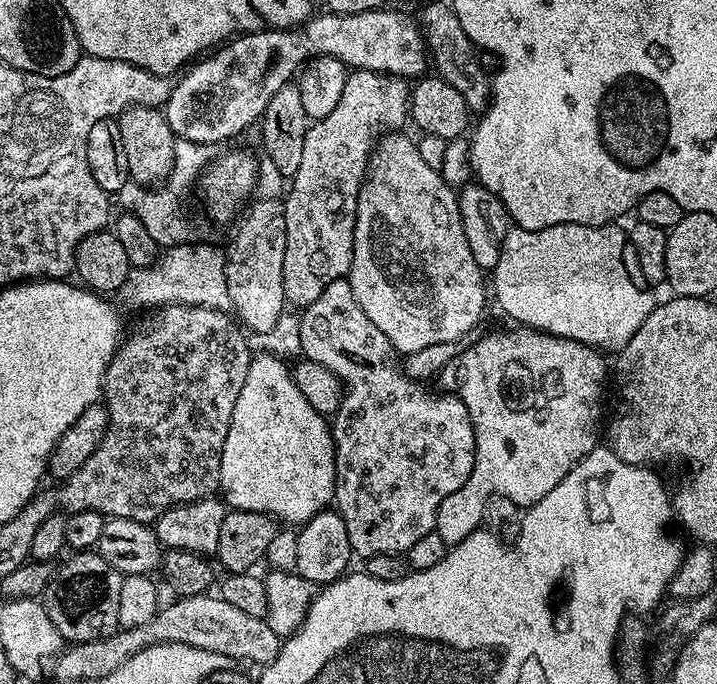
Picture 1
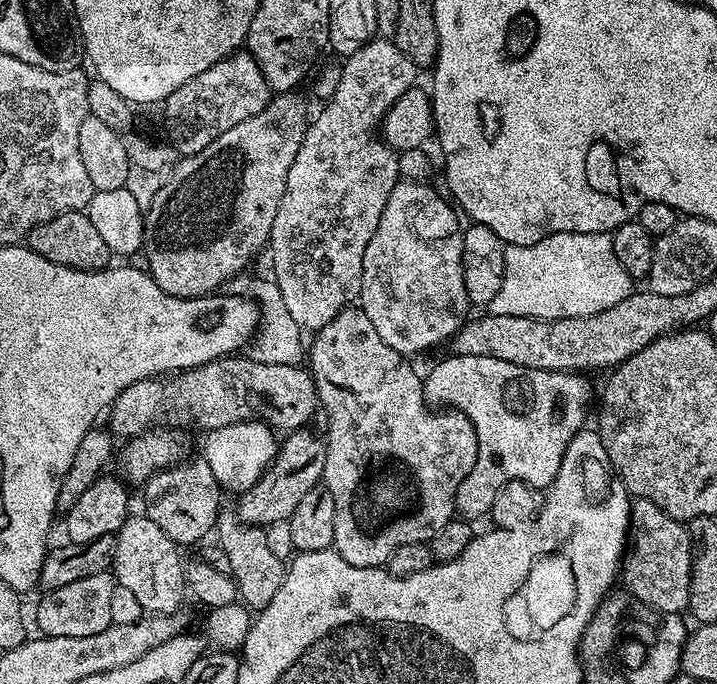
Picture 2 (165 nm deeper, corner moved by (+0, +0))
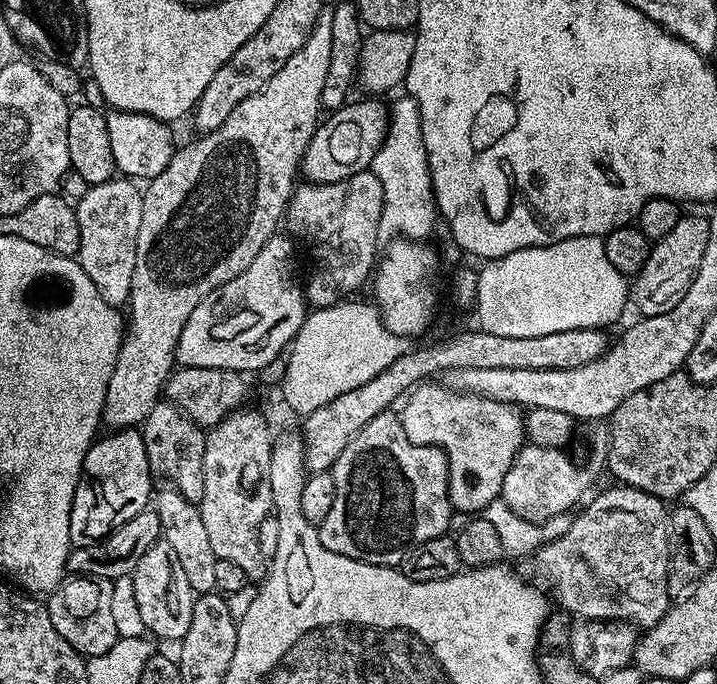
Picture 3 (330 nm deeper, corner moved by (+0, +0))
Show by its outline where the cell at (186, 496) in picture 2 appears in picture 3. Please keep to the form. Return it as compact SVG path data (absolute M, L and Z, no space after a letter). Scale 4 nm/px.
M161 402L144 419L142 435L148 461L157 477L165 476L167 483L176 488L187 500L199 502L204 494L204 441L205 429L171 402Z

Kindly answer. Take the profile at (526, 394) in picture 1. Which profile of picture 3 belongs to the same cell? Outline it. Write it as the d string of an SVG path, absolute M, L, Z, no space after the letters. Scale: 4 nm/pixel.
M434 382L417 384L403 401L403 404L405 403L404 412L399 413L399 418L406 430L406 438L410 438L410 442L415 444L441 448L447 454L448 497L457 513L483 513L484 508L490 506L490 502L494 502L499 497L502 482L506 478L514 458L520 453L521 448L525 447L525 417L515 404L494 402L485 396L475 396L466 391L446 387L443 383L435 384Z

